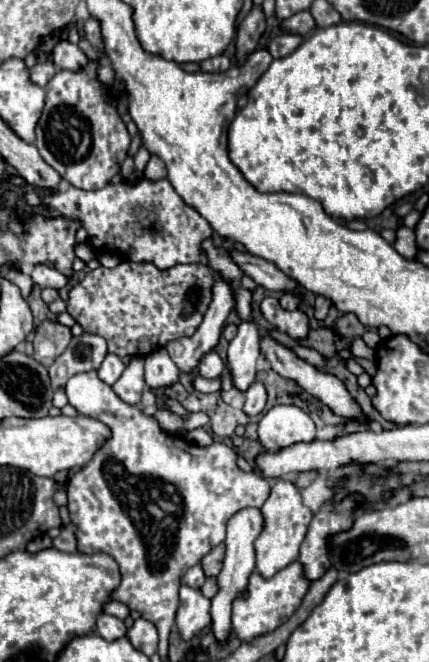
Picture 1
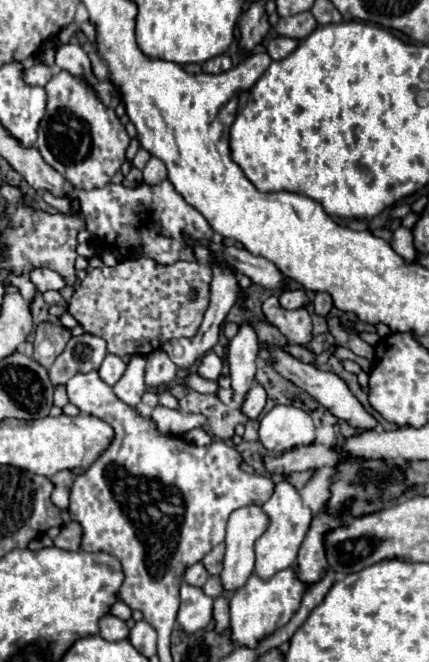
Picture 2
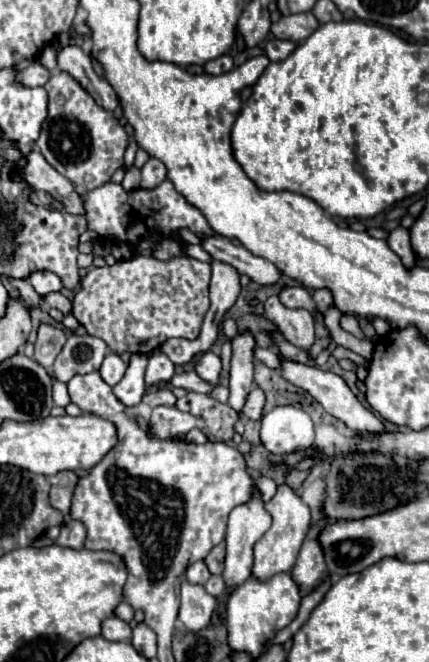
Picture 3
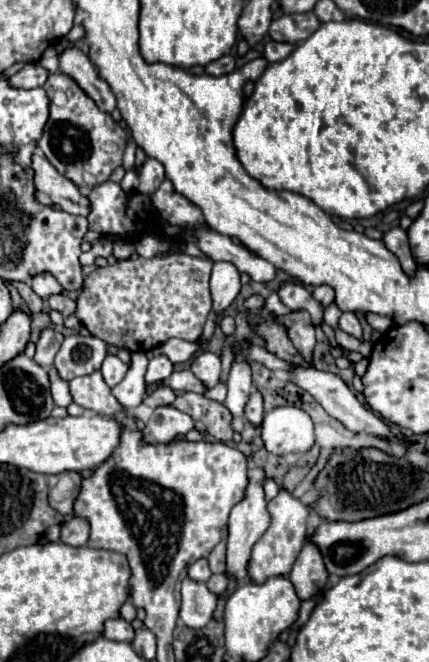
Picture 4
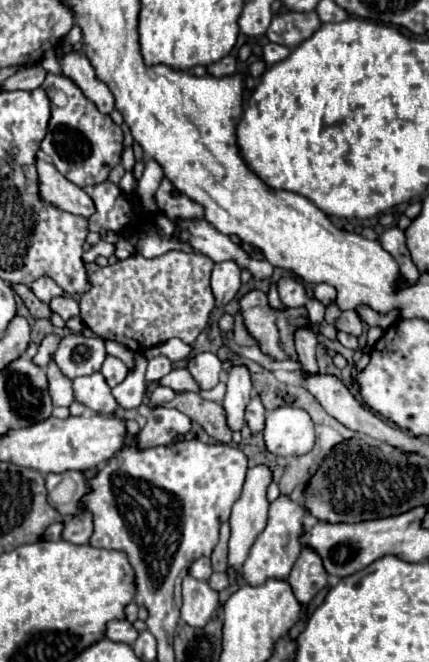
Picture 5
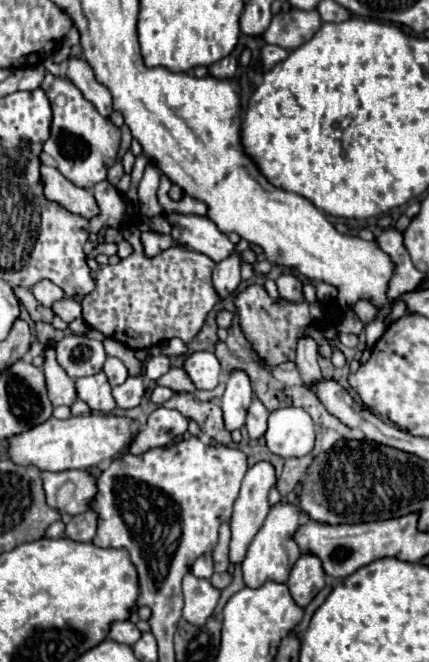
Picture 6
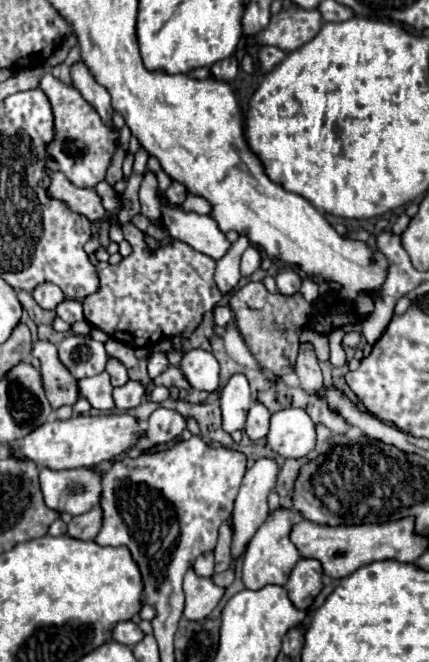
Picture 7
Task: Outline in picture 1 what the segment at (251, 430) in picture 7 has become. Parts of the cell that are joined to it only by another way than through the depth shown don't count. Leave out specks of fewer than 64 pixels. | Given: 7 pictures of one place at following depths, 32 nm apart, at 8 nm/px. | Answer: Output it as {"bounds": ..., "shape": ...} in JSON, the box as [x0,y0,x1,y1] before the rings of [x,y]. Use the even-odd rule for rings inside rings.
{"bounds":[244,382,266,418],"shape":[[[254,382],[248,390],[246,390],[246,402],[244,402],[244,412],[250,416],[250,418],[254,418],[254,416],[258,416],[262,410],[264,410],[264,406],[266,406],[266,390],[264,390],[264,384],[260,384],[260,382]]]}

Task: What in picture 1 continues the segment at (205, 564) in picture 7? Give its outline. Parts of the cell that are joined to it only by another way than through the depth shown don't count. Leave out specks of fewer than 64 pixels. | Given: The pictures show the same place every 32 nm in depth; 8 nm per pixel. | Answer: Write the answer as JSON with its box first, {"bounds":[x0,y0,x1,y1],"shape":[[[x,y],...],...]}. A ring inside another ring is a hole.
{"bounds":[182,564,206,588],"shape":[[[200,564],[192,566],[192,568],[184,574],[184,578],[182,578],[182,582],[188,584],[188,586],[192,586],[192,588],[200,588],[200,586],[204,584],[204,580],[206,580],[206,576],[204,576],[204,570],[202,570]]]}

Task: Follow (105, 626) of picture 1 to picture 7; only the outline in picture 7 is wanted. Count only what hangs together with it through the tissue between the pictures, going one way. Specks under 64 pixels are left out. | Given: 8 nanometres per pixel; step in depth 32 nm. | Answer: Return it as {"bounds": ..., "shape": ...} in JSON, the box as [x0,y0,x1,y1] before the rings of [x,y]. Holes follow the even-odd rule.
{"bounds":[114,622,144,646],"shape":[[[120,622],[116,628],[114,628],[114,640],[120,642],[120,644],[126,644],[126,646],[136,646],[142,638],[144,638],[144,632],[138,628],[138,624],[134,622]]]}

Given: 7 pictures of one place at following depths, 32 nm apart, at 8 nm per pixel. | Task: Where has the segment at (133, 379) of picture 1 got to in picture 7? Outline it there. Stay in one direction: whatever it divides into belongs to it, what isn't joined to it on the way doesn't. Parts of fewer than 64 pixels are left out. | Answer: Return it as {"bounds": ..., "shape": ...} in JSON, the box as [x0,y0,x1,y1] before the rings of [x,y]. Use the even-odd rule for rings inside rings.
{"bounds":[114,380,144,410],"shape":[[[130,380],[128,384],[120,386],[120,388],[114,388],[114,404],[118,410],[130,410],[130,408],[136,408],[140,404],[144,396],[144,388]]]}

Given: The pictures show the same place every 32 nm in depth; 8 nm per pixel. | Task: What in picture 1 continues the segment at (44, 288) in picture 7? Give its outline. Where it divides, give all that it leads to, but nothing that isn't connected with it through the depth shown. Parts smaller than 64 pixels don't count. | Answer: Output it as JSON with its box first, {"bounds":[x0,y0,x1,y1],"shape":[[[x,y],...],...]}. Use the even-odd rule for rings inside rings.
{"bounds":[32,264,68,290],"shape":[[[40,264],[40,266],[34,266],[32,270],[32,282],[44,290],[44,288],[54,288],[54,290],[60,290],[68,284],[68,278],[64,274],[60,274],[56,268],[52,266],[46,266],[46,264]]]}

